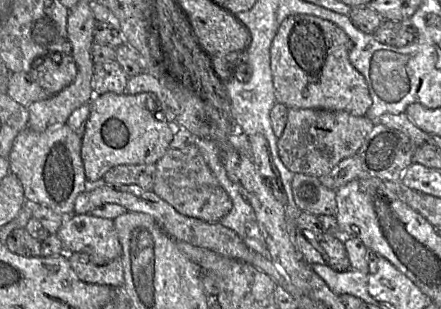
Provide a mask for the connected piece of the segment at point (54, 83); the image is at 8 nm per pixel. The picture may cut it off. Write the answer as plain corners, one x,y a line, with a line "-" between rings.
49,53
32,62
29,74
49,95
54,95
73,82
77,66
72,55

